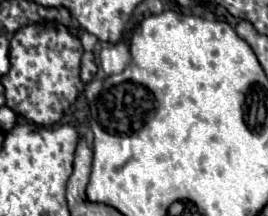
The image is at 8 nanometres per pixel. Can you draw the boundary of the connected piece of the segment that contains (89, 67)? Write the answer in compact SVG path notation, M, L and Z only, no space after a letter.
M84 52L82 56L82 82L88 84L96 74L96 64L94 64L94 56L90 52Z

